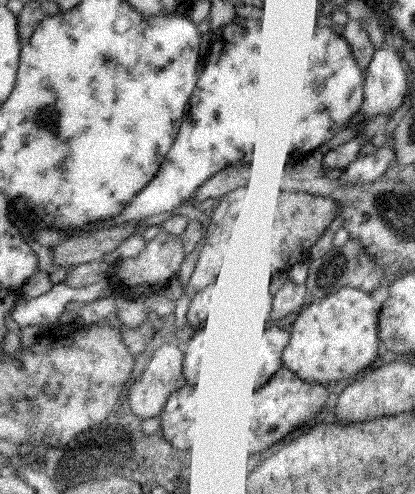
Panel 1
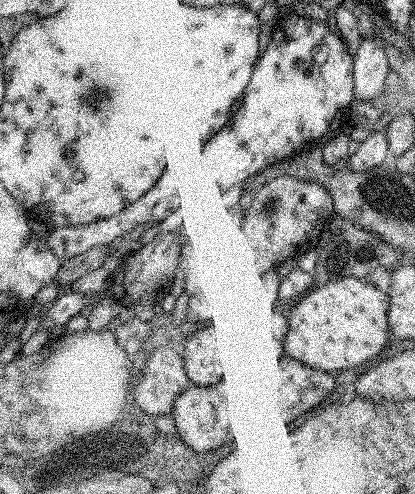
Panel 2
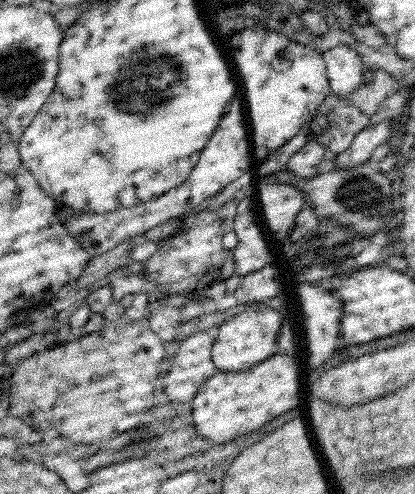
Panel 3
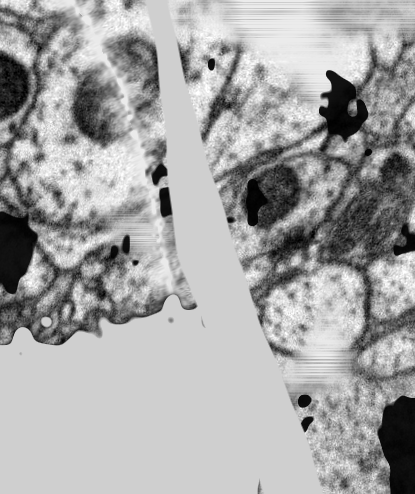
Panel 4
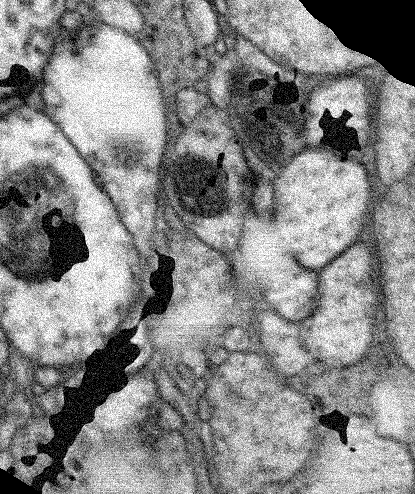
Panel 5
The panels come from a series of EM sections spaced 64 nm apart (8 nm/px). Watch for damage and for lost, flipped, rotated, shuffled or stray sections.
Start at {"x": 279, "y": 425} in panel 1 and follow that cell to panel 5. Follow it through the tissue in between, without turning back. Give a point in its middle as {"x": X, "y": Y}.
{"x": 337, "y": 332}

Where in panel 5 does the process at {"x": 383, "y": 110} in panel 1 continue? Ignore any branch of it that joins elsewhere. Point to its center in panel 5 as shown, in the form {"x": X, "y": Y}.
{"x": 117, "y": 9}

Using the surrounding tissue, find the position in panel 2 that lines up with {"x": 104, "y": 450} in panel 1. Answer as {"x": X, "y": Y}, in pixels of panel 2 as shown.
{"x": 104, "y": 458}

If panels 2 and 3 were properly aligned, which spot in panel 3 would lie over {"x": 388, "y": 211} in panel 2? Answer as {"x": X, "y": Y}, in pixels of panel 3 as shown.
{"x": 363, "y": 217}

